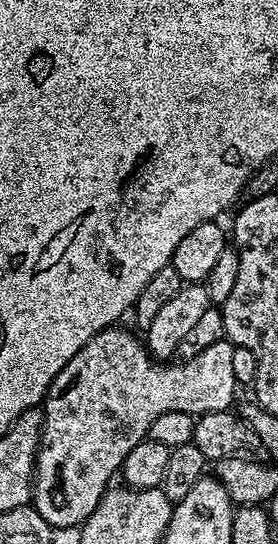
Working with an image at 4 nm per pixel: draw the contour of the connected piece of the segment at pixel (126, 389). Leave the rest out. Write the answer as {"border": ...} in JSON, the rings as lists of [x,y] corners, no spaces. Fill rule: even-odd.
{"border":[[[108,328],[97,332],[57,372],[47,397],[41,403],[43,412],[43,441],[35,455],[33,475],[33,505],[52,528],[59,526],[82,527],[83,521],[91,515],[101,496],[112,485],[111,477],[120,473],[123,462],[137,448],[137,444],[148,437],[153,420],[164,412],[185,412],[192,416],[212,414],[232,409],[237,383],[233,376],[233,352],[230,342],[214,342],[209,348],[192,354],[187,362],[163,361],[151,357],[142,337],[134,338],[127,330]]]}

